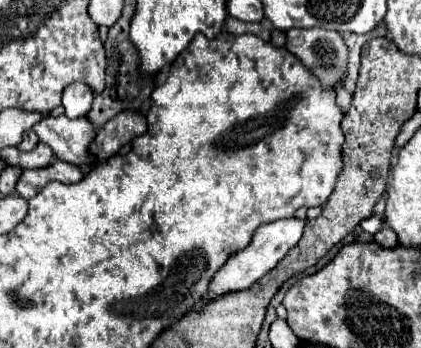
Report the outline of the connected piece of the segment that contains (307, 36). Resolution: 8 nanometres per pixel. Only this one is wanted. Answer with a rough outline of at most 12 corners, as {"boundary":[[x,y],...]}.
{"boundary":[[290,29],[286,49],[322,79],[344,81],[348,51],[340,33]]}

